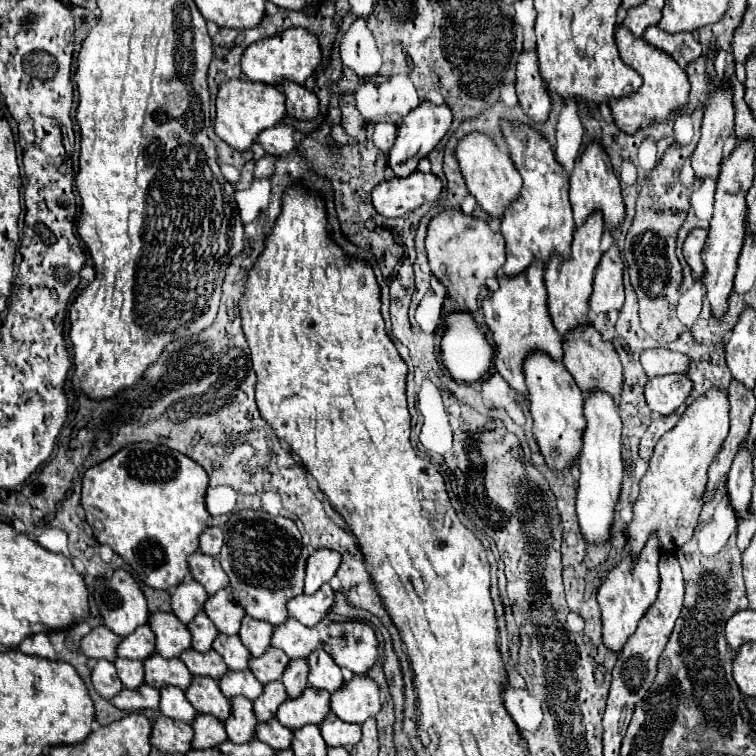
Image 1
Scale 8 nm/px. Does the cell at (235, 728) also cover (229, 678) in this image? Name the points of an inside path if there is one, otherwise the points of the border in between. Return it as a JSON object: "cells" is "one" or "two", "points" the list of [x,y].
{"cells":"two","points":[[230,699],[242,695],[248,698],[248,700],[252,701]]}

